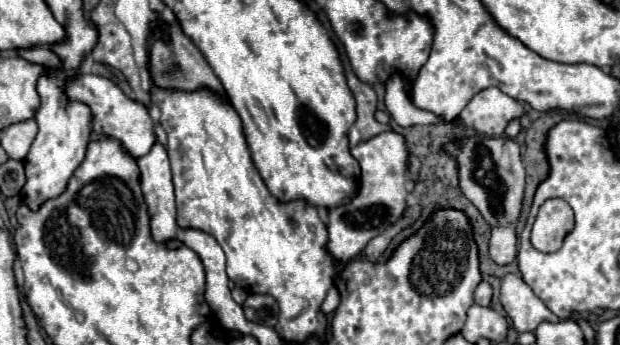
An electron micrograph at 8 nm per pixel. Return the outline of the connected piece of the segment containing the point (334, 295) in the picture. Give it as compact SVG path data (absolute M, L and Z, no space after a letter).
M331 288L331 290L327 292L325 302L323 302L323 312L329 314L329 312L333 312L337 306L339 306L339 292L337 292L337 288Z

